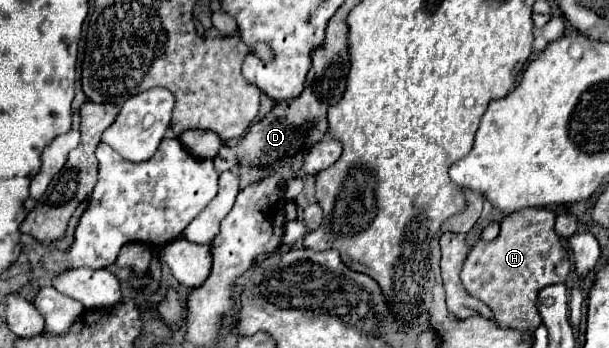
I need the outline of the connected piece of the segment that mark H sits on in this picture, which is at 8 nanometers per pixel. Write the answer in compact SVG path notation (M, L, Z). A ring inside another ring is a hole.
M528 207L502 219L500 235L494 241L478 241L468 253L462 267L462 283L468 291L484 301L502 329L534 331L542 319L536 309L538 291L550 283L565 283L570 272L568 249L554 233L554 211Z

